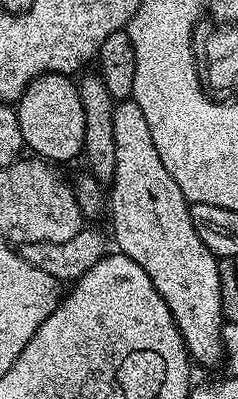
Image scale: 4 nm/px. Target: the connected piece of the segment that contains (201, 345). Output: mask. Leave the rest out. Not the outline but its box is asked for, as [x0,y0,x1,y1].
[110,101,222,367]

